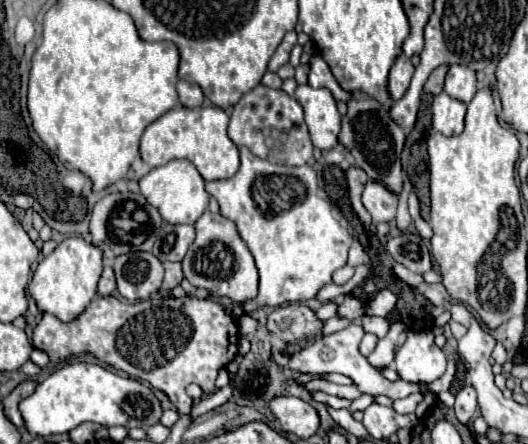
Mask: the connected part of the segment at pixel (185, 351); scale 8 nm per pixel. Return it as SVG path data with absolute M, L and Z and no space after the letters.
M99 297L73 323L61 323L45 313L33 329L33 345L49 355L51 363L83 353L95 355L99 361L127 375L147 381L163 391L179 415L189 413L193 399L185 393L189 383L197 383L205 395L215 391L219 369L227 367L237 355L239 327L225 311L221 301L197 297L161 297L139 303L123 303L117 297Z

